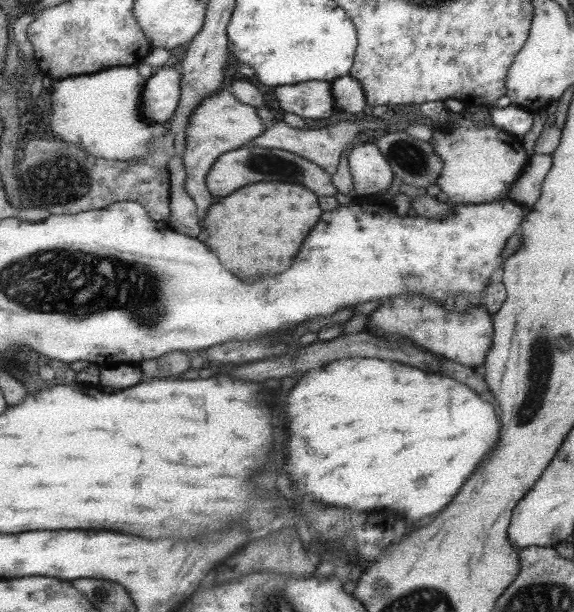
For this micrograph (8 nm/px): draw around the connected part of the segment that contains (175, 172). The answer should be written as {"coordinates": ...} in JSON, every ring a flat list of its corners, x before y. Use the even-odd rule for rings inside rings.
{"coordinates":[[173,156,168,162,168,175,171,179,171,213,164,221,173,231,197,237,200,233,199,213,196,211,196,202,184,190,185,179,182,159]]}

